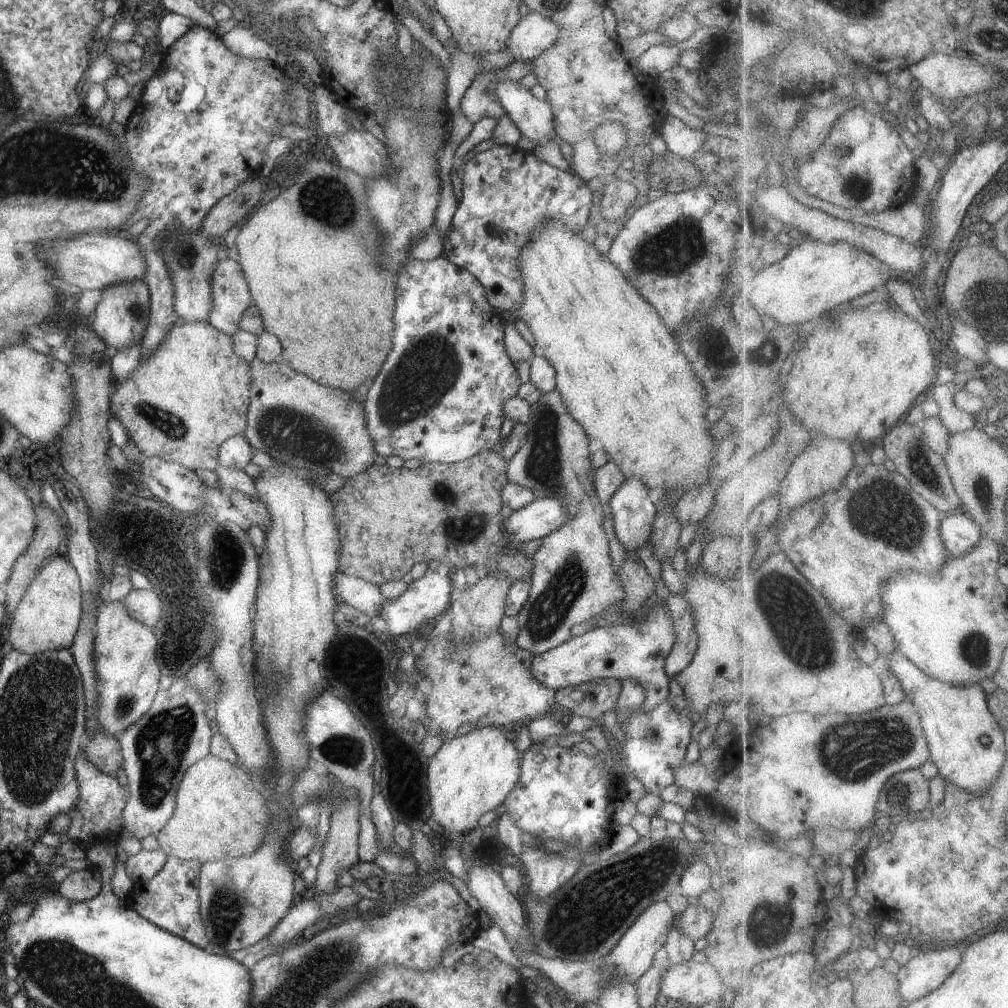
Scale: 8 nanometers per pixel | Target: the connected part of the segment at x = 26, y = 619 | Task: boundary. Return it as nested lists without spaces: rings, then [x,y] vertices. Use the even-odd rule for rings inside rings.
[[[62,551],[37,572],[18,603],[14,617],[9,621],[8,642],[16,651],[35,655],[44,651],[71,646],[82,614],[82,593],[78,573]]]

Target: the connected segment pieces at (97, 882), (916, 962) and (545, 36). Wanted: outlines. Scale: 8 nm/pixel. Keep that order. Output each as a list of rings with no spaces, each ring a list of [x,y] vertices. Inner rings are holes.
[[[93,868],[71,872],[58,890],[66,900],[84,902],[95,898],[101,891],[101,873]]]
[[[948,944],[945,950],[932,950],[928,952],[918,951],[915,957],[906,965],[901,967],[899,977],[901,980],[901,993],[909,1005],[927,994],[939,989],[950,978],[956,969],[962,964],[966,952],[966,945]]]
[[[530,11],[514,27],[504,50],[510,52],[515,61],[532,60],[550,48],[558,35],[559,26],[555,22]]]

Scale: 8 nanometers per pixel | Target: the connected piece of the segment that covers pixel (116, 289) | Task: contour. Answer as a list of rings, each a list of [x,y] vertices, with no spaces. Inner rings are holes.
[[[144,281],[120,283],[105,288],[102,299],[96,306],[95,318],[90,328],[100,337],[107,347],[126,350],[143,339],[149,323],[151,298],[149,286]]]

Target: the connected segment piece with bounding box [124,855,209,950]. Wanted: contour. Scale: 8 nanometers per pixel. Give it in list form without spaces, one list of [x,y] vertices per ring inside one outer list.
[[[168,856],[162,870],[156,876],[135,885],[132,893],[124,902],[128,908],[135,910],[142,918],[167,930],[177,937],[191,942],[194,946],[206,950],[209,940],[199,913],[199,880],[200,861],[187,861],[175,856]]]

